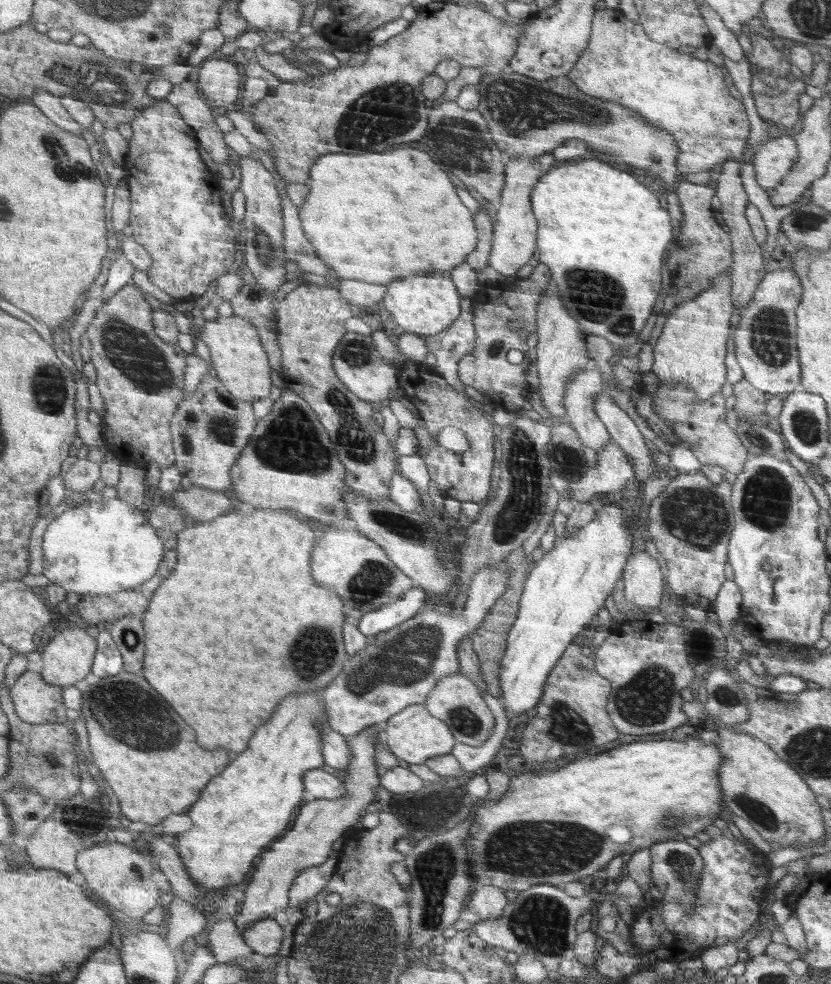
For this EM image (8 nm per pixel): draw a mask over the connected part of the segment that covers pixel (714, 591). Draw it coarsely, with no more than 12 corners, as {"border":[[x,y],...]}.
{"border":[[679,473],[644,530],[675,601],[712,611],[724,583],[730,484]]}

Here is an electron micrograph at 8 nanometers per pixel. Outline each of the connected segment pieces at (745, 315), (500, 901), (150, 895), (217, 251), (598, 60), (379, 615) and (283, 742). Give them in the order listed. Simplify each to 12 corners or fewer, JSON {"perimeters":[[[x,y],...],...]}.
{"perimeters":[[[795,269],[767,272],[737,317],[734,354],[764,394],[800,389]],[[474,888],[468,907],[496,920],[507,905],[504,890]],[[132,845],[83,851],[79,871],[141,920],[161,902],[160,870]],[[172,102],[131,125],[130,225],[151,282],[202,296],[236,267],[222,183]],[[597,7],[565,74],[672,134],[682,175],[742,161],[722,70]],[[415,585],[397,602],[362,616],[364,636],[376,636],[422,612],[427,593]],[[322,691],[290,696],[209,782],[177,852],[211,897],[325,764]]]}

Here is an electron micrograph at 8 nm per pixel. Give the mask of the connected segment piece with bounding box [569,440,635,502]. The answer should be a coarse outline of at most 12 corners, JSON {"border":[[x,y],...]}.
{"border":[[611,440],[596,467],[569,484],[572,500],[619,496],[635,477],[632,465]]}

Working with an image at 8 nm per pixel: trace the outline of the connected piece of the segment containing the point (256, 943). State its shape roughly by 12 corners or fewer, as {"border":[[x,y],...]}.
{"border":[[266,917],[242,932],[245,944],[266,957],[282,948],[282,928]]}

